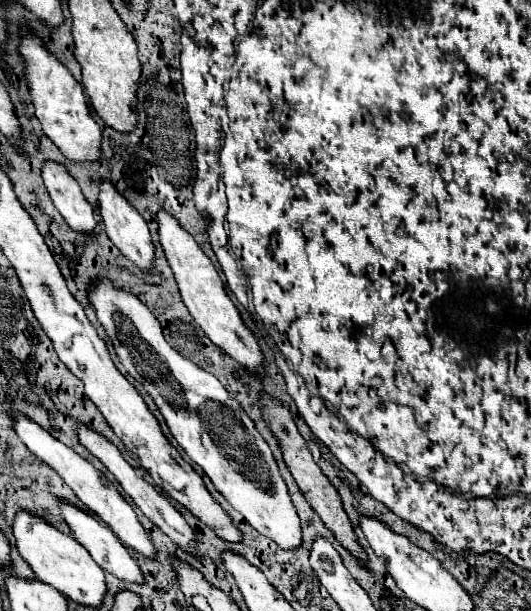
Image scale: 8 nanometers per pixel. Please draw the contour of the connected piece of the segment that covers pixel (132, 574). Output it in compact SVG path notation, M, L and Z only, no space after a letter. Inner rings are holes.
M61 501L59 503L61 507L61 513L63 513L63 519L67 521L73 537L89 551L89 555L97 561L97 565L103 569L103 571L109 571L111 575L115 575L117 579L121 581L133 581L133 583L145 583L143 579L143 573L137 565L137 561L133 559L133 555L123 547L123 543L113 535L113 531L109 531L109 527L105 527L101 521L97 521L95 517L91 517L89 513L81 511L79 507L75 507L73 503L67 503L67 501Z

